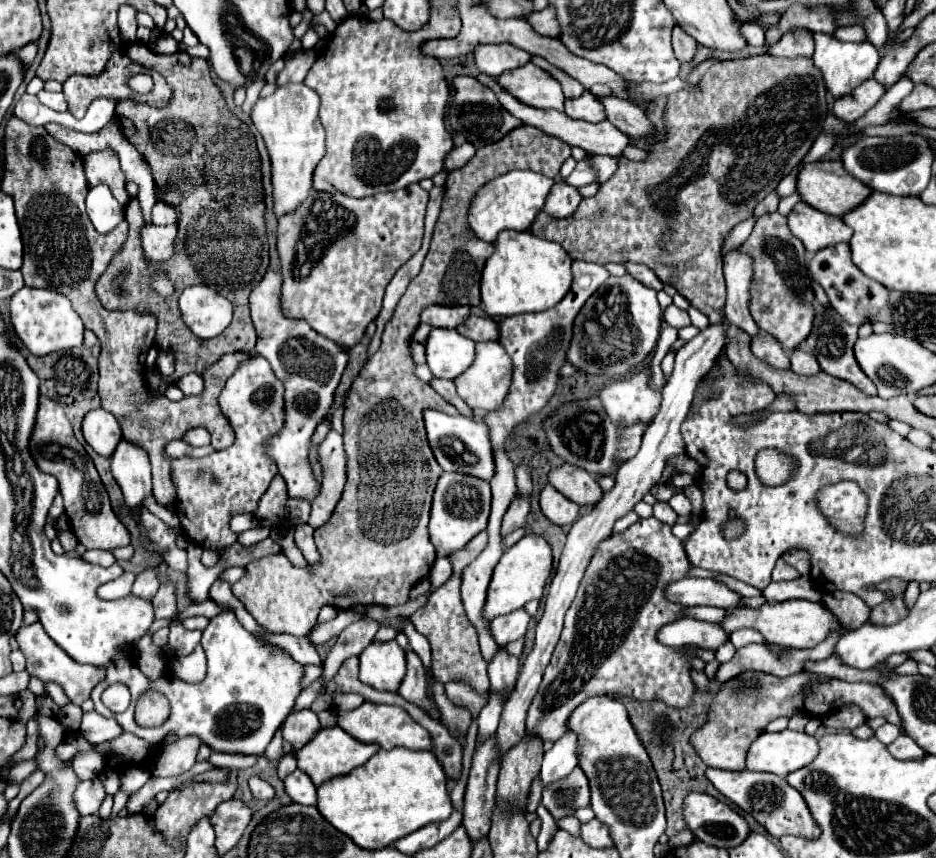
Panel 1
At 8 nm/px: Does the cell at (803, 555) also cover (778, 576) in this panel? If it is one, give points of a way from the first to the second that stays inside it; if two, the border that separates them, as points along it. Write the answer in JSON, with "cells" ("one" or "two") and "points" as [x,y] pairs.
{"cells":"two","points":[[779,560],[783,561],[786,565],[791,566],[791,568],[797,570],[800,576]]}

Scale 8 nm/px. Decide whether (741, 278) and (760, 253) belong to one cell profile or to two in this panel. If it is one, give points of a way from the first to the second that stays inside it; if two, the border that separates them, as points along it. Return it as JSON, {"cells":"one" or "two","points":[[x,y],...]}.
{"cells":"two","points":[[741,246],[742,251],[748,254],[752,260],[753,275],[749,288],[748,307],[753,320],[757,323],[760,330]]}

